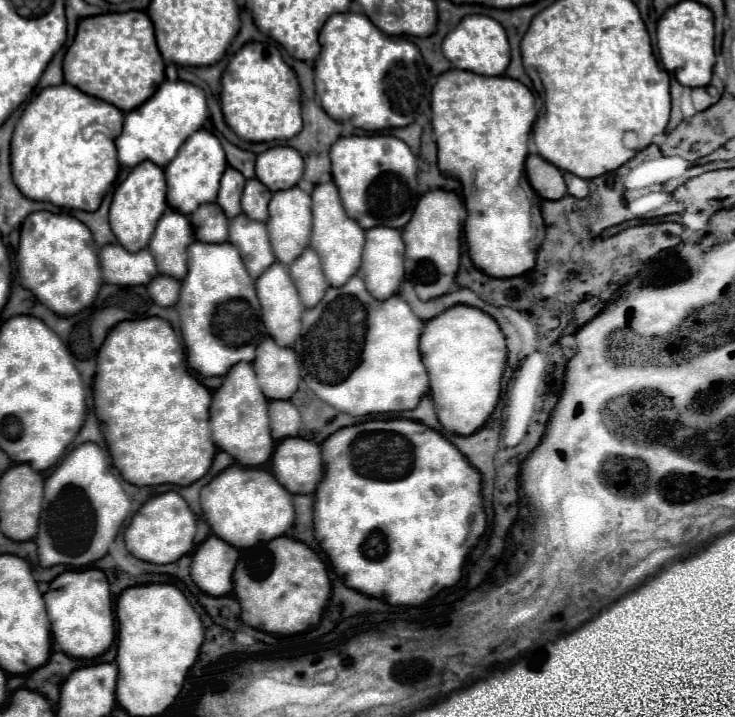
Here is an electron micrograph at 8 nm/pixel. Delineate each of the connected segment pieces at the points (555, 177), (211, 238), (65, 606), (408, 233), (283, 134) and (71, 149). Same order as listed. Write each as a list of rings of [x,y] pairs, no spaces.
[[[530,155],[526,159],[526,175],[542,199],[562,199],[566,195],[562,171],[540,155]]]
[[[218,203],[200,205],[190,215],[190,223],[196,239],[202,243],[224,243],[228,239],[228,219]]]
[[[100,569],[66,571],[58,575],[44,595],[46,611],[54,641],[74,659],[94,659],[102,655],[114,641],[114,613],[110,601],[110,585]]]
[[[434,189],[420,197],[410,223],[402,229],[406,245],[406,279],[414,285],[422,301],[450,293],[461,258],[462,228],[466,219],[464,205],[452,191]]]
[[[246,43],[222,75],[222,113],[230,129],[252,143],[288,141],[302,131],[300,85],[296,73],[284,63],[278,45]]]
[[[62,83],[42,89],[24,109],[12,135],[12,177],[20,193],[32,201],[48,201],[66,209],[96,211],[116,181],[120,165],[116,159],[116,137],[122,131],[124,113],[102,99],[84,95],[80,89]]]

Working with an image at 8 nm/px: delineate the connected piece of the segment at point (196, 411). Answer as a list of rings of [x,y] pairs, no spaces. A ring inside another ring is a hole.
[[[146,317],[118,323],[106,337],[98,353],[98,371],[94,377],[94,409],[112,455],[114,467],[134,485],[192,485],[204,477],[216,455],[210,441],[208,409],[212,393],[198,383],[186,369],[184,349],[168,321]]]

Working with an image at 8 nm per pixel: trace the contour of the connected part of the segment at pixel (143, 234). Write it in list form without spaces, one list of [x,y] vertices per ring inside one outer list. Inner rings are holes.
[[[140,163],[136,165],[124,183],[118,185],[110,205],[110,227],[116,235],[118,243],[126,251],[142,251],[148,247],[148,241],[156,229],[160,215],[166,209],[166,179],[164,169],[156,167],[154,163]]]

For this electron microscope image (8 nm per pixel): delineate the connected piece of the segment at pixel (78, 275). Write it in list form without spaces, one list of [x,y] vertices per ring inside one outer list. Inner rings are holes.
[[[38,211],[26,217],[26,221],[22,223],[22,231],[20,231],[20,247],[16,253],[16,265],[18,265],[22,285],[30,289],[42,305],[46,305],[60,317],[72,317],[80,313],[82,309],[86,309],[88,305],[92,305],[102,285],[98,249],[92,239],[92,233],[84,223],[80,223],[78,219],[66,213],[56,215],[48,211]]]

